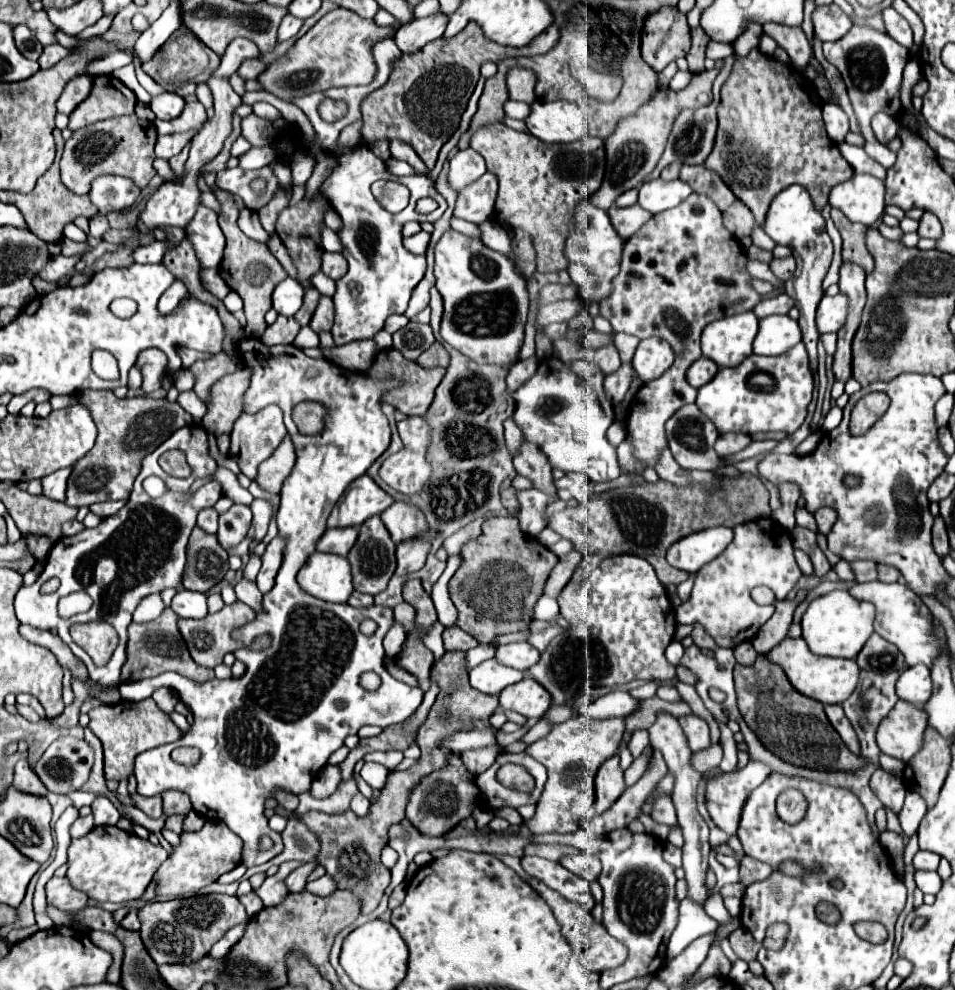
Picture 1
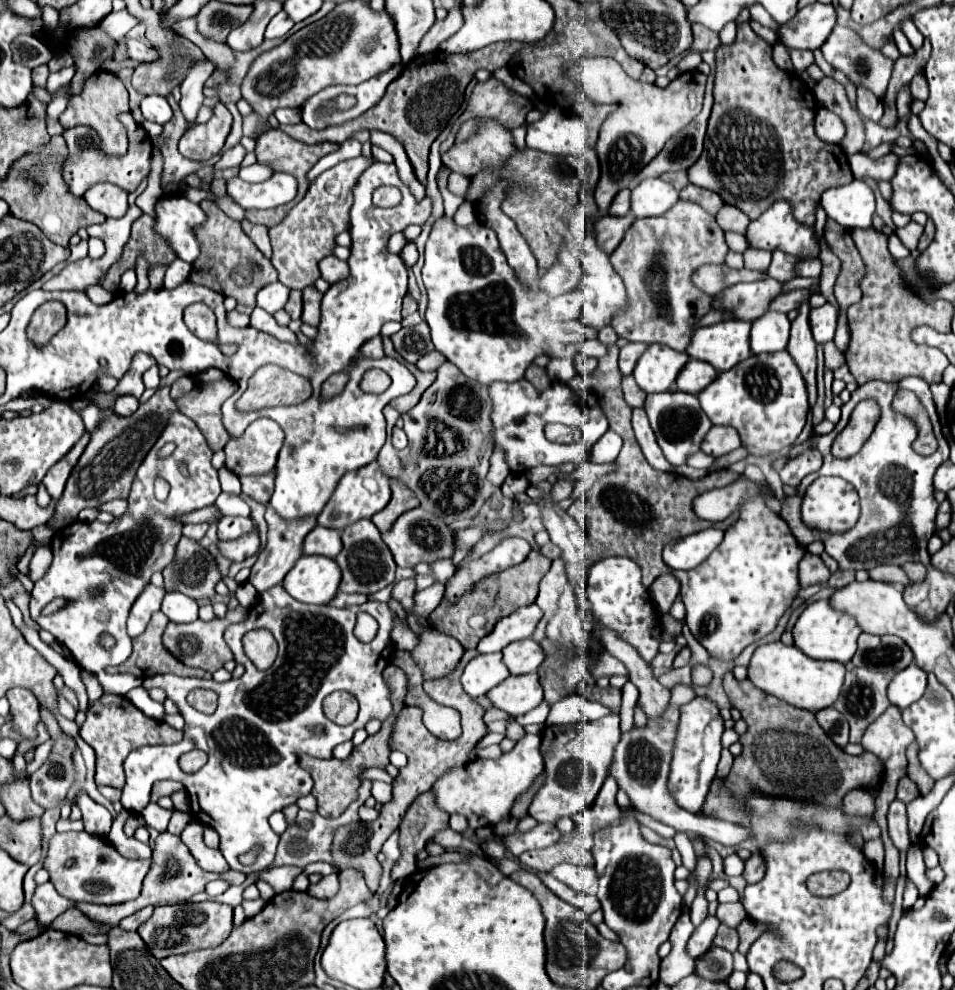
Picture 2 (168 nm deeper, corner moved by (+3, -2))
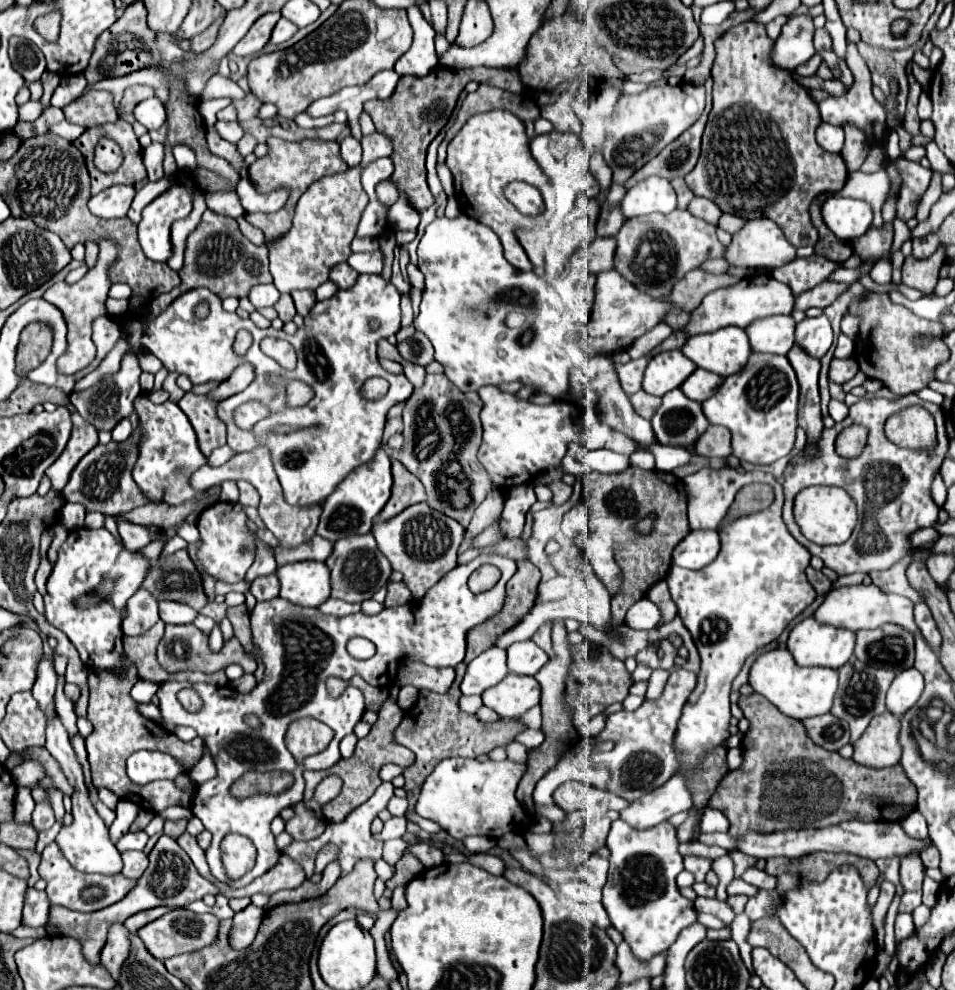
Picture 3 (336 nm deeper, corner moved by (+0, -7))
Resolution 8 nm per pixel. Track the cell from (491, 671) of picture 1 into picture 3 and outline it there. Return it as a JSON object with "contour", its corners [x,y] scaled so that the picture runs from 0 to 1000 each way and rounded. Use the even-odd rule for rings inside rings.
{"contour":[[[515,653],[490,671],[488,683],[484,687],[484,701],[505,701],[509,695],[521,691],[530,681],[530,657]]]}

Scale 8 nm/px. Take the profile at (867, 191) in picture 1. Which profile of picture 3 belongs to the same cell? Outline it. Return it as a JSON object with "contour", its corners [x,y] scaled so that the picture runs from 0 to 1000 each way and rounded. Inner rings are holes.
{"contour":[[[871,198],[861,206],[861,222],[880,242],[894,242],[911,230],[913,210],[905,202]]]}

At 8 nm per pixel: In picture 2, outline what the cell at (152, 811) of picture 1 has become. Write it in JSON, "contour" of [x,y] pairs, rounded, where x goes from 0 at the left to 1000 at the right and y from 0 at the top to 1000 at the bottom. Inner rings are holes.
{"contour":[[[166,789],[166,791],[162,791],[162,795],[158,799],[158,811],[164,811],[169,805],[179,803],[181,799],[190,799],[190,797],[192,797],[192,793],[183,791],[183,789]]]}

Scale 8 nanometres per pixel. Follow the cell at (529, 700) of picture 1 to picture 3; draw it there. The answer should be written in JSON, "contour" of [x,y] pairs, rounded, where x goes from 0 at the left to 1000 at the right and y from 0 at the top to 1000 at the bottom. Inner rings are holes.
{"contour":[[[532,681],[521,693],[511,695],[505,707],[524,725],[545,725],[565,709],[565,695],[559,683]]]}

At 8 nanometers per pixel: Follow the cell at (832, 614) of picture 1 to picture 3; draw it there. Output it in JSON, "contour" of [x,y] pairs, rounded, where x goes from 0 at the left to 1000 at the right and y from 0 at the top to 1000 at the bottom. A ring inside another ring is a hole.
{"contour":[[[844,624],[827,636],[823,655],[827,657],[834,671],[838,671],[838,673],[865,673],[865,675],[877,677],[882,671],[886,671],[886,667],[890,667],[890,663],[894,659],[894,642],[896,640],[892,636],[857,630],[852,624]]]}

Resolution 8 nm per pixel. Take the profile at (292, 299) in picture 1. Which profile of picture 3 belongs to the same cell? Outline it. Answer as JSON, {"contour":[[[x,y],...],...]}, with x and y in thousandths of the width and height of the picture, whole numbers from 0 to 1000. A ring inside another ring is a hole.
{"contour":[[[270,287],[264,289],[260,295],[260,303],[264,305],[266,311],[276,311],[276,309],[287,309],[291,303],[291,293],[287,291],[287,287]]]}

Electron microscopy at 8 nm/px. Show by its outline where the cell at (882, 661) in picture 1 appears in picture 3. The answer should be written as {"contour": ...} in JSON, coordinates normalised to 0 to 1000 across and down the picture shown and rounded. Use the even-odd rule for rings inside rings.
{"contour":[[[926,630],[915,636],[896,638],[894,661],[905,671],[930,675],[938,681],[957,671],[957,644],[940,630]]]}

